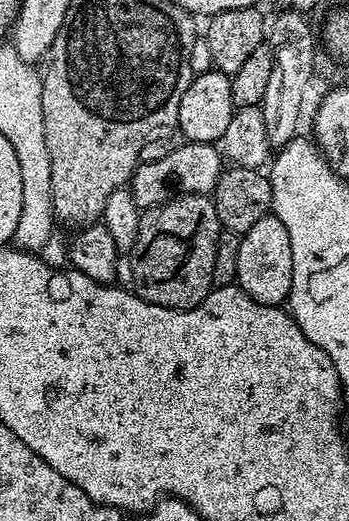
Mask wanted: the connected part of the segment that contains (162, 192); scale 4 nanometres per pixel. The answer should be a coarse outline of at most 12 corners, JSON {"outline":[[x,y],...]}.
{"outline":[[185,141],[137,163],[141,209],[173,193],[211,196],[226,160],[216,143]]}

